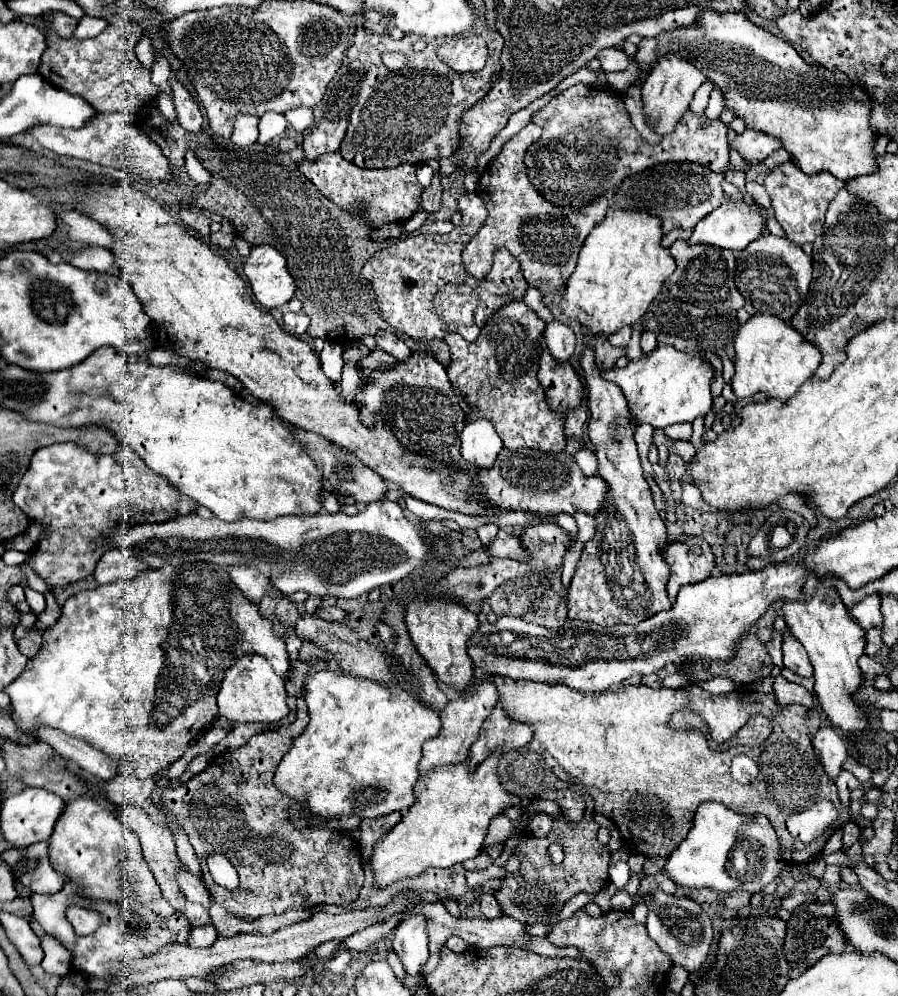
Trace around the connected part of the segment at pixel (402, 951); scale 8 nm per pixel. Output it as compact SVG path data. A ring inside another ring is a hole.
M414 912L396 928L392 948L400 956L406 972L416 976L428 960L428 918Z

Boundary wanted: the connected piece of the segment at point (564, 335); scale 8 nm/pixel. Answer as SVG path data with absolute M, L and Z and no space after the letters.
M552 320L552 322L546 324L544 340L546 340L546 346L548 346L550 354L556 360L568 360L572 356L572 352L574 352L576 336L574 336L572 328L566 326L560 320Z

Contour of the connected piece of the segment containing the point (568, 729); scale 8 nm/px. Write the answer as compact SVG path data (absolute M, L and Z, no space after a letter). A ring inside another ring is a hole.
M494 676L494 684L496 684L496 688L498 688L498 694L500 694L500 702L502 702L502 706L506 706L506 712L508 712L508 714L510 714L510 718L514 718L514 720L520 720L520 722L526 722L526 724L530 724L530 726L532 726L532 728L534 728L534 736L532 736L532 740L530 740L530 742L528 742L528 746L526 746L526 748L530 748L530 750L534 750L534 752L536 752L536 754L540 754L540 756L542 756L542 758L544 758L544 764L546 764L546 766L550 766L550 768L552 768L552 770L560 770L560 772L562 772L562 770L564 770L564 772L566 772L566 774L568 774L568 776L566 776L566 778L562 778L562 780L564 780L564 781L567 781L567 782L568 782L568 783L571 783L571 782L573 782L573 783L579 783L579 784L583 784L583 786L584 786L584 787L585 787L585 788L586 788L586 790L587 790L587 792L588 792L588 793L589 793L589 794L590 794L590 795L591 795L591 796L592 796L592 798L593 798L593 799L594 799L594 802L596 802L596 812L600 812L600 814L606 814L606 816L608 816L608 818L612 818L612 822L614 822L614 824L616 824L616 826L618 826L618 830L620 830L620 834L622 834L622 838L624 838L624 842L626 842L626 846L630 846L630 848L632 848L632 850L636 850L636 852L638 852L638 854L644 854L644 856L646 856L646 858L650 858L650 856L668 856L668 854L670 854L670 852L672 852L672 850L674 850L674 848L676 848L676 846L678 846L678 844L680 844L680 842L682 842L682 840L684 840L684 838L686 838L686 834L688 834L688 832L690 832L690 828L692 828L692 818L694 818L694 812L696 812L696 808L698 808L698 804L700 804L700 802L706 802L706 800L718 800L718 802L722 802L722 804L726 804L726 806L728 806L728 808L730 808L730 810L736 810L736 812L740 812L740 814L750 814L750 812L760 812L760 814L766 814L766 816L768 816L768 820L770 820L770 824L772 824L772 826L774 826L774 830L776 830L776 834L778 834L778 840L780 840L780 846L784 846L784 848L786 848L786 842L788 842L788 840L790 840L790 836L786 836L786 818L788 818L788 816L790 816L790 814L794 814L794 812L802 812L802 810L806 810L806 808L810 808L810 806L812 806L812 804L814 804L814 802L816 802L816 800L818 800L818 798L826 798L826 800L830 800L830 802L832 802L832 803L833 803L833 804L834 804L834 805L835 805L835 806L836 806L836 808L838 808L838 812L839 812L839 816L838 816L838 819L837 819L837 821L836 821L836 822L839 822L839 826L843 826L843 825L844 825L844 824L845 824L845 823L846 823L846 822L848 822L848 821L849 821L849 820L850 820L850 809L849 809L849 808L846 808L846 807L844 807L844 806L842 806L842 805L841 805L841 802L840 802L840 800L839 800L839 797L838 797L838 792L837 792L837 788L836 788L836 786L834 786L834 782L832 782L832 780L830 780L830 778L828 778L828 776L826 776L826 774L824 774L824 768L822 768L822 762L820 762L820 760L818 760L818 756L816 756L816 754L814 754L814 748L812 748L812 742L810 742L810 736L808 736L808 714L810 714L810 708L806 708L806 706L800 706L800 704L794 704L794 706L788 706L788 708L780 708L780 706L779 706L779 705L778 705L778 704L777 704L777 702L776 702L776 700L775 700L775 697L774 697L774 695L773 695L773 694L772 694L772 693L769 693L769 694L766 694L766 693L764 693L764 692L756 692L756 691L754 691L754 690L745 690L745 689L741 689L741 690L736 690L736 692L730 692L730 694L720 694L720 696L714 696L714 694L710 694L710 692L706 692L706 690L702 690L702 688L700 688L700 686L692 686L692 688L679 688L679 689L669 689L669 688L662 688L662 687L659 687L659 688L654 688L654 687L650 687L650 686L647 686L647 685L644 685L644 684L640 684L640 685L639 685L639 686L638 686L638 685L633 685L633 684L631 684L631 685L627 685L627 686L626 686L626 688L616 688L616 690L608 690L608 692L602 692L602 694L582 694L582 692L580 692L580 690L570 690L570 688L568 688L568 686L562 686L562 684L540 684L540 682L512 682L512 680L506 680L506 678L498 678L498 676ZM684 706L688 706L688 708L690 708L690 710L694 710L694 712L698 712L698 714L700 714L700 716L702 716L702 718L704 718L704 720L706 720L706 724L708 724L708 728L710 728L710 734L712 734L712 740L714 740L714 742L718 742L718 744L724 744L724 742L728 742L728 740L730 740L730 738L732 738L732 736L734 736L734 734L736 734L736 732L738 732L738 730L740 730L740 729L741 729L741 728L742 728L742 726L744 726L744 724L746 724L746 722L748 722L748 718L750 718L750 716L752 716L752 714L762 714L762 715L765 715L765 716L766 716L766 717L767 717L767 718L769 718L769 719L770 719L770 720L771 720L771 721L773 721L773 719L774 719L774 722L772 722L772 728L774 728L774 732L776 732L776 734L770 734L770 736L768 736L768 738L766 738L766 740L764 740L764 742L762 742L762 744L760 744L760 746L758 746L758 748L744 748L744 746L736 746L736 748L728 748L728 750L722 750L722 752L716 752L716 750L712 750L712 748L710 748L710 746L708 746L708 742L706 742L706 736L704 736L704 732L702 732L702 730L696 730L696 728L692 728L692 730L674 730L674 728L670 728L670 724L668 724L668 720L670 720L670 712L674 712L674 710L678 710L678 708L684 708Z

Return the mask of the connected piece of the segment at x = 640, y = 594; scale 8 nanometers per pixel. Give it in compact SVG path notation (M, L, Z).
M588 346L580 364L588 386L588 436L598 456L598 476L606 480L610 492L596 516L596 534L584 544L578 560L568 590L568 616L600 626L638 624L672 606L666 594L668 566L660 554L668 542L666 526L654 508L652 492L644 480L634 432L628 424L626 396L618 386L600 376L598 366L594 366L594 350Z

